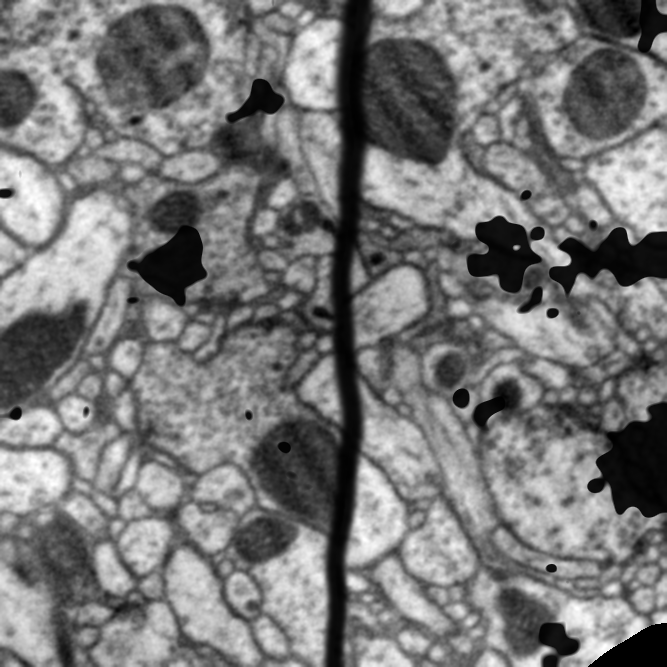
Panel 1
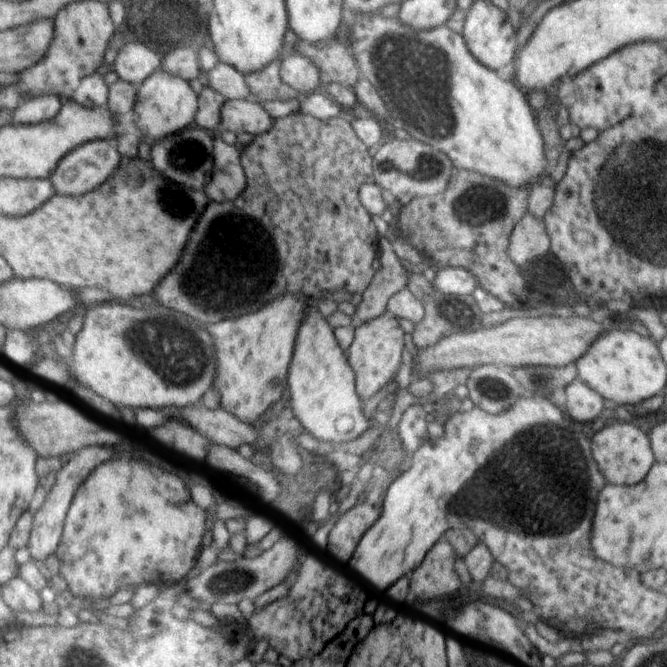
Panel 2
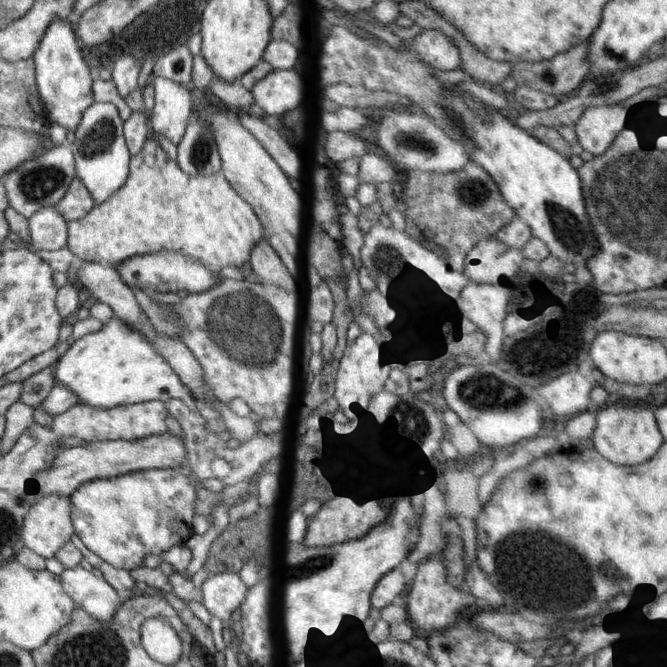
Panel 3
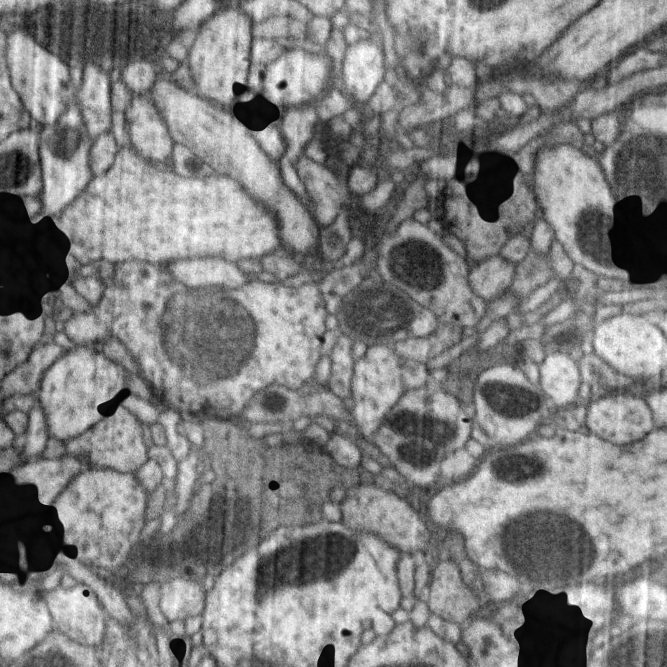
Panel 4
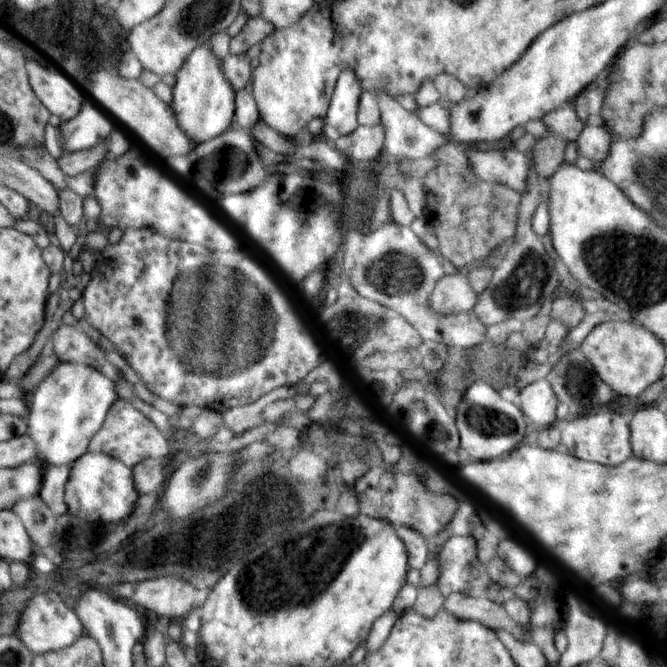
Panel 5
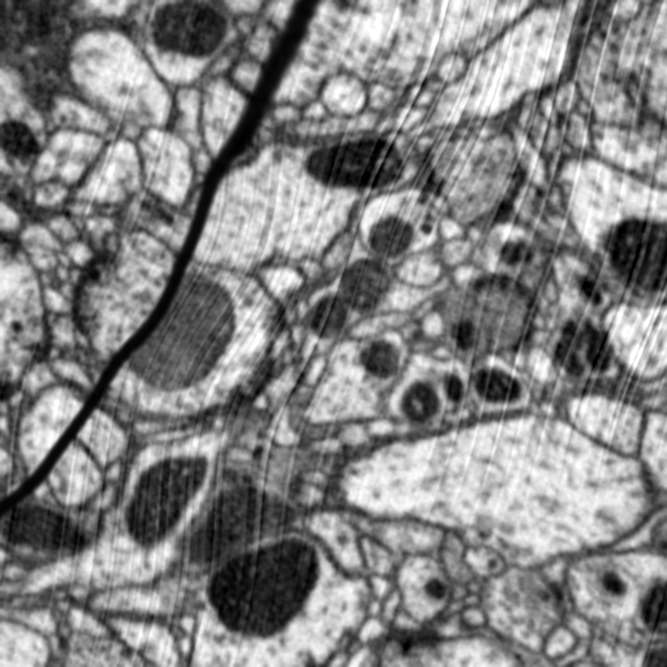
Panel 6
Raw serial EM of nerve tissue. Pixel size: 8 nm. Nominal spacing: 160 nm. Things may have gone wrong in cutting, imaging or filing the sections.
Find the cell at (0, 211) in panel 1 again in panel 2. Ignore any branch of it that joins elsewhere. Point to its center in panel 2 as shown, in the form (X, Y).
(569, 39)

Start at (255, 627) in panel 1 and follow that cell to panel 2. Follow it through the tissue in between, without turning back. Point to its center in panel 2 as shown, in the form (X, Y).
(11, 198)

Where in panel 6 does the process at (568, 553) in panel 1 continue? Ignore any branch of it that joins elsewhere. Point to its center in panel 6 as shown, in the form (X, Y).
(74, 475)

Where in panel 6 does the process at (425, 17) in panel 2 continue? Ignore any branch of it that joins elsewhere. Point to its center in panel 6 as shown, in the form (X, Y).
(345, 94)

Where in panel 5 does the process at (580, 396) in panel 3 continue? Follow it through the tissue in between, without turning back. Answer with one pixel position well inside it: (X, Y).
(538, 401)

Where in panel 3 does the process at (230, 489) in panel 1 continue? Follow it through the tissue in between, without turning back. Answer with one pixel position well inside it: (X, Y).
(289, 159)

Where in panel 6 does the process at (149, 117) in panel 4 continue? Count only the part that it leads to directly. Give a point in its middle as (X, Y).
(166, 155)

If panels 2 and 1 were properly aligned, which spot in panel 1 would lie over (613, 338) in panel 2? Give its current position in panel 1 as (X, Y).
(296, 73)

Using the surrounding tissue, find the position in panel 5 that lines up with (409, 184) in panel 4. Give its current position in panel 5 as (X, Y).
(391, 204)

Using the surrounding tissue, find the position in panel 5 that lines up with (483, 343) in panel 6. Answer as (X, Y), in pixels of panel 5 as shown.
(479, 373)

